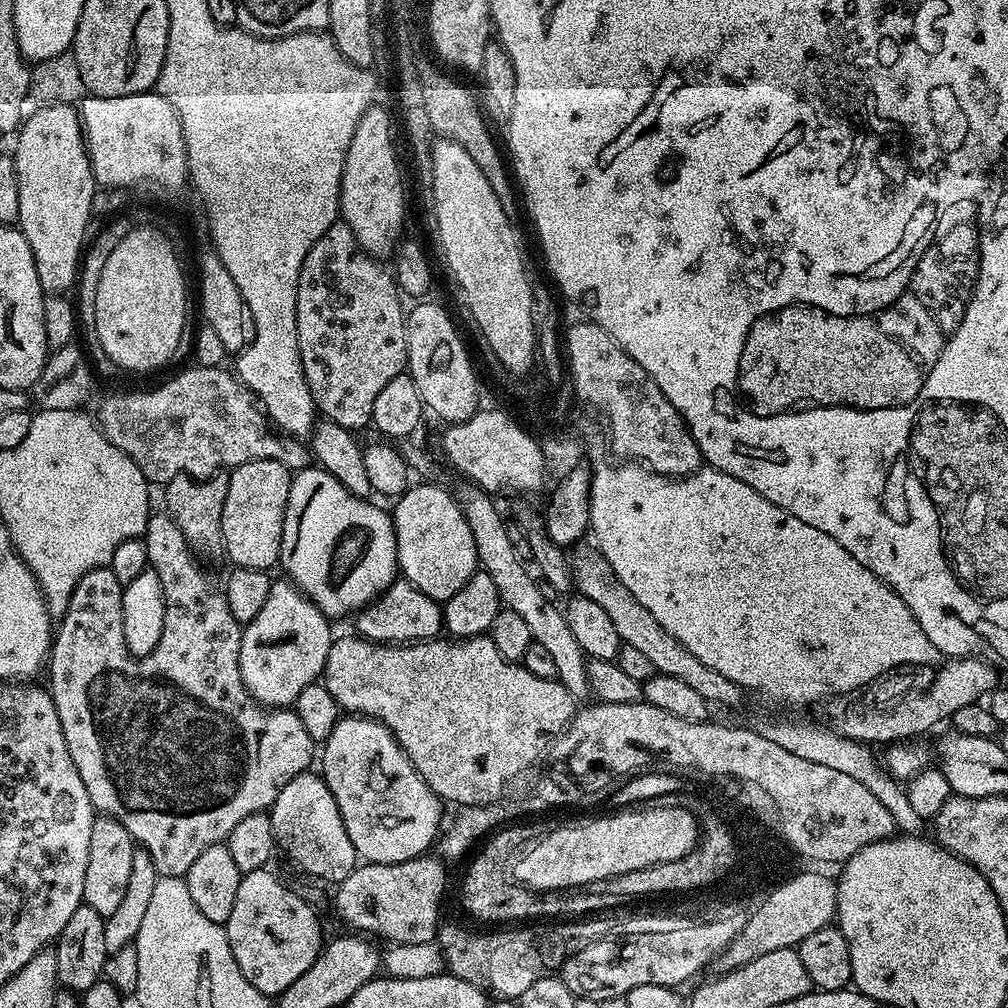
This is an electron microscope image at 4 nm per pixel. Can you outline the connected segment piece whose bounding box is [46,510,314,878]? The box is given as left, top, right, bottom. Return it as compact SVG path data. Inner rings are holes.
M167 511L149 515L148 530L146 533L148 545L148 562L156 571L158 578L162 578L164 587L164 601L166 602L166 622L162 626L162 638L158 646L150 654L139 658L131 656L126 646L126 638L122 634L122 594L124 589L114 578L111 567L95 568L90 570L80 579L78 586L74 586L74 594L70 598L67 610L59 617L58 627L54 632L54 639L50 649L50 657L46 662L46 673L52 682L50 691L52 701L58 710L58 722L62 722L62 734L66 734L66 746L70 749L70 758L74 758L74 766L78 766L78 775L82 778L82 786L86 786L86 794L90 794L90 802L97 813L112 816L128 833L133 841L143 851L150 854L157 873L160 876L187 877L192 860L198 858L207 848L216 844L224 844L228 835L248 816L254 816L271 809L273 802L278 798L282 786L290 782L298 774L309 771L314 764L312 748L314 741L310 734L298 722L295 711L288 708L270 708L255 700L246 690L242 682L242 674L238 666L240 653L240 634L242 626L230 614L230 606L226 602L223 591L204 573L204 568L199 564L197 553L192 551L188 539L178 530L178 526ZM80 672L93 672L84 682Z

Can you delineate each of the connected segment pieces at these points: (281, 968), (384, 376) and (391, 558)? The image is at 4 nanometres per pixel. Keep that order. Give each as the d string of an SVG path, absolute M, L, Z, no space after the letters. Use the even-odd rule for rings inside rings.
M268 870L241 875L238 898L234 898L234 910L230 910L226 927L238 970L242 970L254 990L270 998L279 997L294 978L302 978L302 974L314 966L326 940L320 933L315 910L282 881L275 880Z
M337 222L310 246L310 254L302 262L302 270L298 274L298 302L296 303L296 325L298 326L298 350L304 377L308 383L308 389L312 395L312 401L316 404L319 415L326 420L332 420L338 426L349 430L356 428L368 428L372 423L372 411L374 410L374 398L386 387L390 378L401 375L408 366L408 343L406 342L406 308L400 305L402 293L397 288L393 273L383 268L381 261L375 256L369 256L359 242L354 238L350 226L343 222Z
M309 466L299 469L293 475L292 485L290 486L290 494L286 502L286 514L284 515L284 525L282 526L282 538L280 539L280 558L279 567L284 567L283 575L287 577L291 583L296 585L299 592L303 592L310 602L314 602L314 606L318 606L318 610L324 616L335 618L335 616L348 616L360 611L371 604L376 597L383 594L392 584L393 580L398 576L398 565L396 562L396 531L392 525L391 515L387 511L383 512L378 505L372 504L371 499L359 500L354 494L350 494L350 490L346 490L342 486L342 482L338 482L338 478L334 478L329 472L324 471L319 466Z

